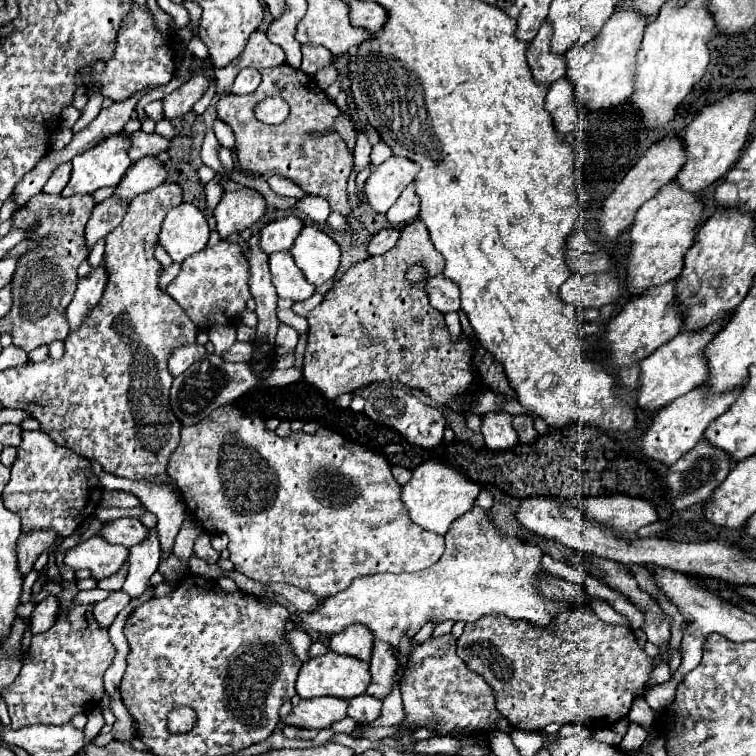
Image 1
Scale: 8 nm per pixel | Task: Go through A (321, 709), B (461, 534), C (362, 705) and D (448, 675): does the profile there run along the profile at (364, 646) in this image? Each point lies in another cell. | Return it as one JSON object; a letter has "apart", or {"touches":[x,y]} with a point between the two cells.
{"A":"apart","B":{"touches":[355,623]},"C":"apart","D":"apart"}

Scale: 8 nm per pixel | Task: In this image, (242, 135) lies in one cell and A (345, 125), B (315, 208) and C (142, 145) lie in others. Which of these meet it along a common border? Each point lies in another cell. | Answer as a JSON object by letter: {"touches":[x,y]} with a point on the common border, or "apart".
{"A":{"touches":[340,134]},"B":{"touches":[322,197]},"C":"apart"}

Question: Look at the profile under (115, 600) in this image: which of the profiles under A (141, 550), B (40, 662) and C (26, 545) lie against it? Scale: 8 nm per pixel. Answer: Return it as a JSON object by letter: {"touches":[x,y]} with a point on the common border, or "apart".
{"A":{"touches":[126,592]},"B":{"touches":[96,619]},"C":"apart"}

